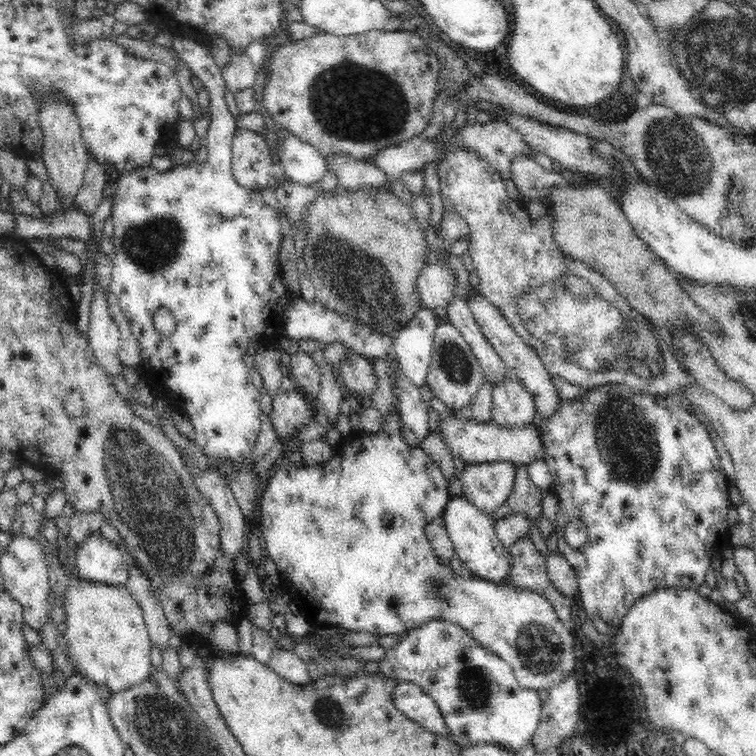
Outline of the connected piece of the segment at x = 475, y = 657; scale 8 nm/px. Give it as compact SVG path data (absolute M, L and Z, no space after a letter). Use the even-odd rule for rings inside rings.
M430 621L420 628L408 631L403 639L386 653L377 672L398 683L414 683L423 688L440 707L450 729L451 739L458 746L488 743L519 751L531 742L541 717L543 700L540 695L537 691L522 688L508 665L478 645L472 640L472 636L458 625L448 621Z

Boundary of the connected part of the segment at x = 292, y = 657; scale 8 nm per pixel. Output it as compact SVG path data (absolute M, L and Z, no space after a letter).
M275 649L267 664L280 678L296 685L313 682L308 674L307 662L290 650Z

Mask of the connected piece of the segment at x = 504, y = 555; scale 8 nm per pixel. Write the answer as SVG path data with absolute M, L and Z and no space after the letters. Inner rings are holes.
M460 494L451 497L443 516L455 552L460 562L463 562L465 572L497 583L505 582L512 570L512 555L510 549L502 546L498 540L492 526L492 518L488 513L480 511L471 500Z

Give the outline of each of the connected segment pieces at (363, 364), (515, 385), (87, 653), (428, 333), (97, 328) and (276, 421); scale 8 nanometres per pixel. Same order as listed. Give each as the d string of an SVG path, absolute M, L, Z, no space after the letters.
M354 352L348 353L336 366L349 395L371 397L376 392L378 377L374 374L374 369L367 358Z
M511 376L508 380L500 382L498 386L491 388L490 422L506 426L524 426L535 419L536 408L531 393Z
M72 578L67 588L64 604L63 607L67 614L65 635L70 645L71 662L75 664L75 668L83 670L89 680L97 685L108 687L111 692L127 691L131 686L142 684L148 678L153 668L150 661L152 642L143 608L126 587L108 586L82 578Z
M422 308L393 338L391 354L397 359L405 379L421 390L427 385L434 335L439 326L432 308Z
M95 281L91 311L89 314L89 329L87 332L90 348L96 357L96 363L102 371L113 378L123 376L125 366L120 362L118 350L120 350L120 329L108 310L108 301L102 289Z
M297 389L288 394L284 390L279 391L271 407L266 416L278 437L288 438L316 419L314 402Z

